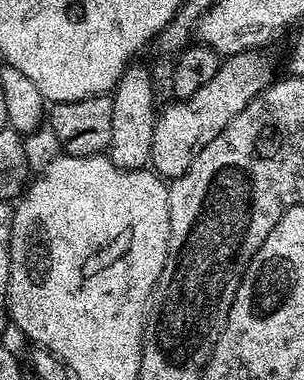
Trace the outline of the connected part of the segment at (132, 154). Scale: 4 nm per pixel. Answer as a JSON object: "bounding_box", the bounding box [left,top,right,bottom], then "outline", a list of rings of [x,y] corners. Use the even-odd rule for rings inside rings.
{"bounding_box":[109,66,157,171],"outline":[[[128,66],[115,84],[111,100],[113,101],[113,137],[109,148],[112,163],[126,171],[144,170],[151,162],[153,147],[153,129],[157,118],[157,100],[151,84],[151,73],[146,66]]]}

